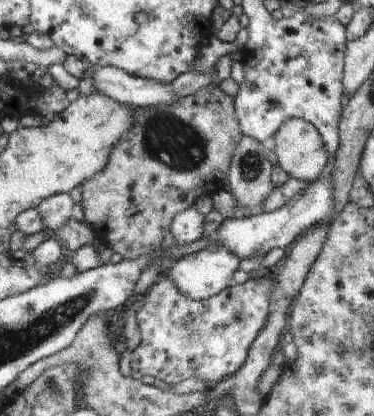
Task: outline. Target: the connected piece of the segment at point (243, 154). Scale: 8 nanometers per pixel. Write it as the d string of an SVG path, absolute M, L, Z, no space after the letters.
M243 135L241 142L237 145L233 158L231 159L230 169L227 175L227 190L231 191L233 198L237 200L240 209L237 216L248 217L257 216L263 213L263 202L267 200L267 196L275 190L273 182L271 182L272 165L269 161L269 152L274 150L273 139L259 142L254 138Z

